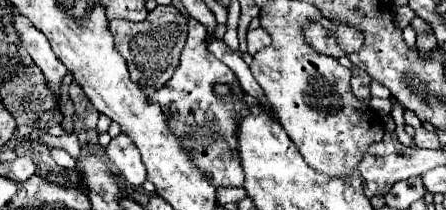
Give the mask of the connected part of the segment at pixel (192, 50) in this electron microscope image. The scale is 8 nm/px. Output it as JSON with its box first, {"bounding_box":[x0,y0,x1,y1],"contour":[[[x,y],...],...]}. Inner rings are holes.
{"bounding_box":[155,18,245,186],"contour":[[[189,18],[189,36],[181,54],[181,64],[167,86],[157,90],[155,98],[167,114],[173,132],[181,138],[181,142],[185,142],[185,148],[191,150],[197,166],[203,166],[203,170],[213,176],[215,186],[243,186],[241,164],[233,160],[237,154],[237,118],[245,114],[243,102],[239,100],[241,88],[235,74],[207,50],[205,34],[205,28],[195,18]],[[217,82],[229,82],[233,86],[235,92],[229,102],[221,102],[221,98],[213,94],[213,86]]]}

